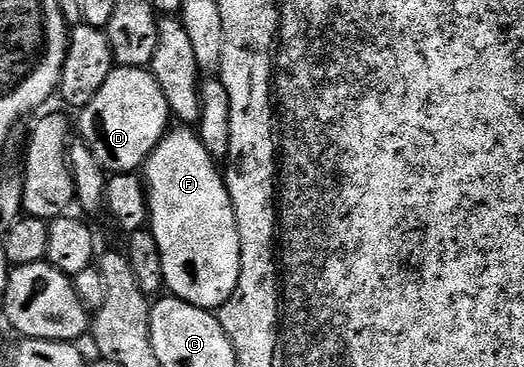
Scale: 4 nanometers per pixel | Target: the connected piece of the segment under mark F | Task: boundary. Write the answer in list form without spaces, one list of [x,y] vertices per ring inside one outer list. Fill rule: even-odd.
[[[176,127],[165,133],[142,166],[142,180],[148,199],[148,219],[158,252],[162,255],[162,275],[167,292],[199,309],[219,310],[238,287],[240,278],[240,236],[236,212],[228,194],[226,177],[206,151],[199,132],[192,127]]]

